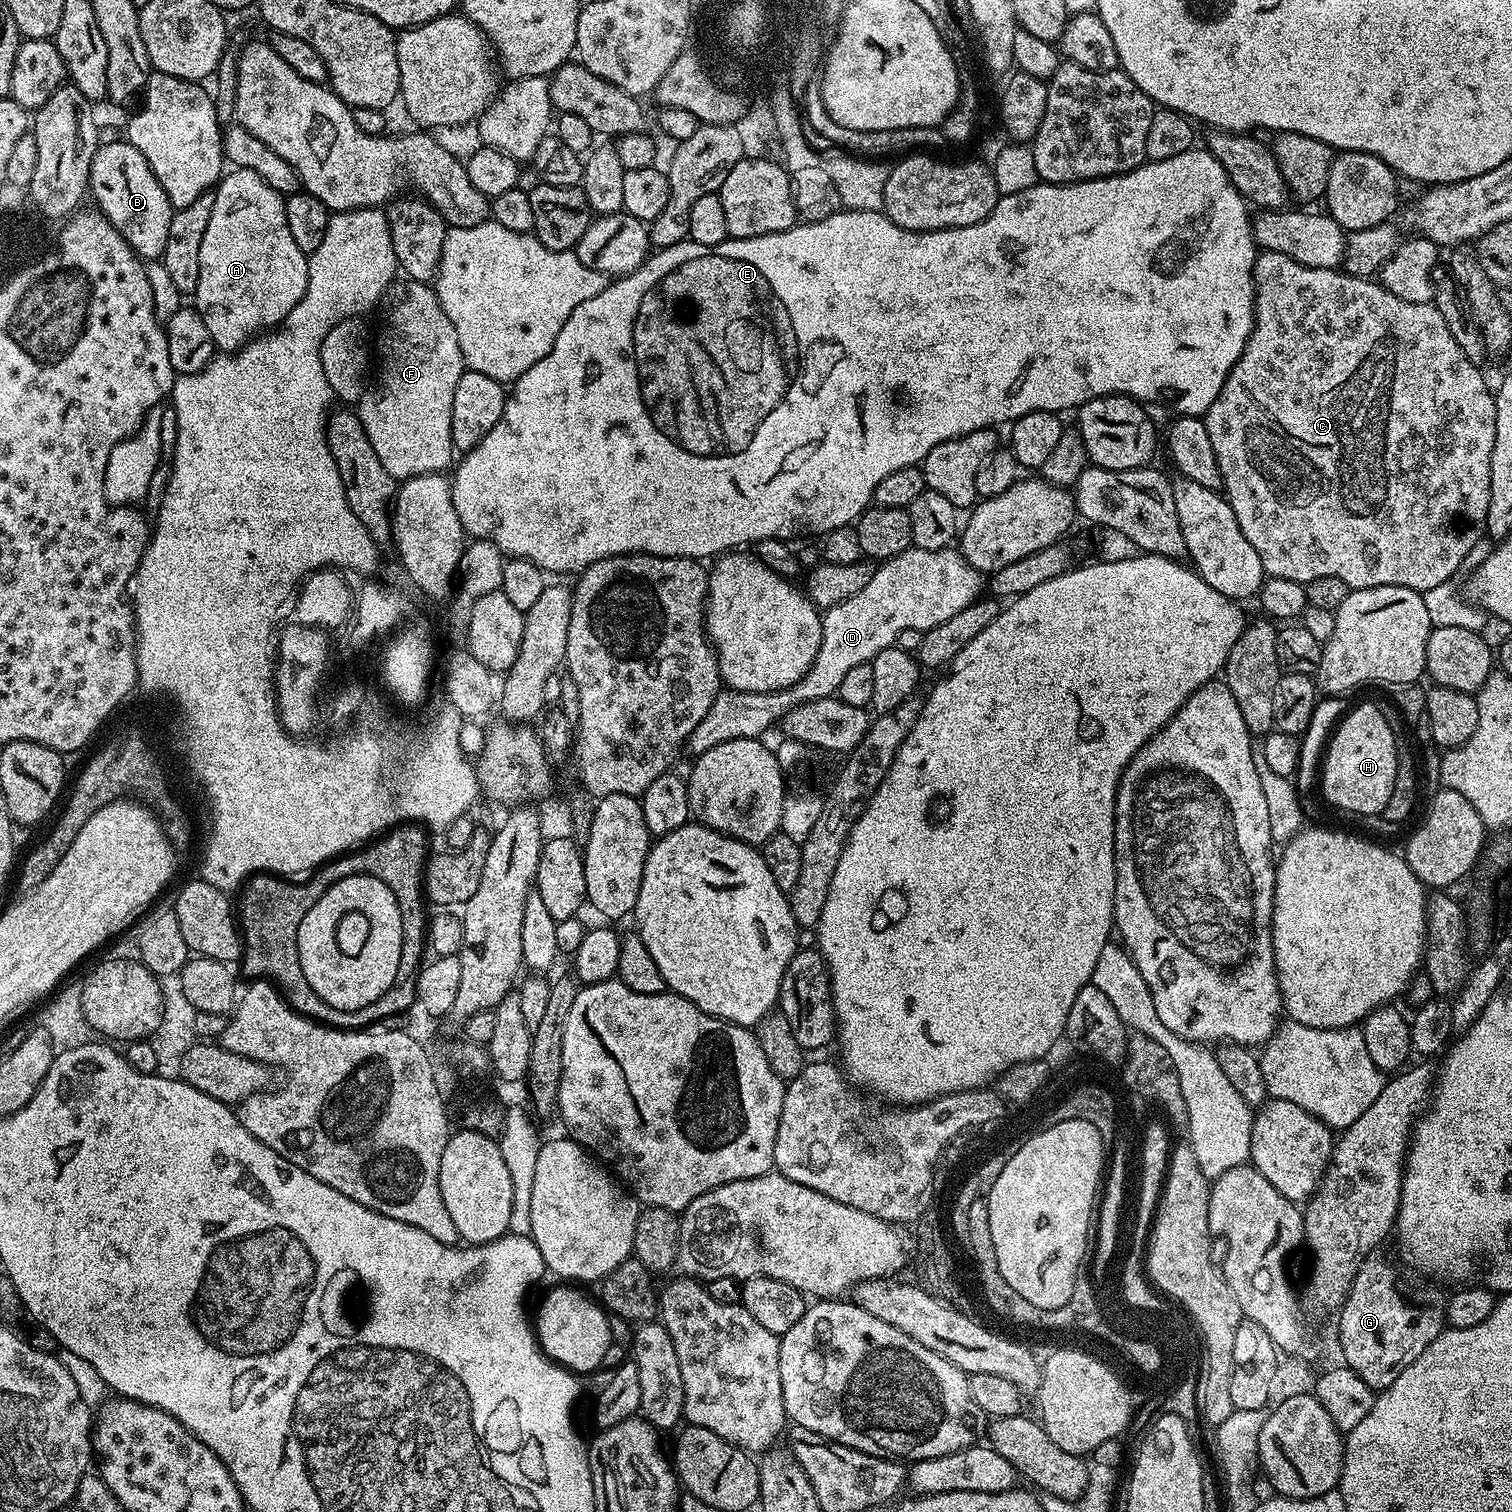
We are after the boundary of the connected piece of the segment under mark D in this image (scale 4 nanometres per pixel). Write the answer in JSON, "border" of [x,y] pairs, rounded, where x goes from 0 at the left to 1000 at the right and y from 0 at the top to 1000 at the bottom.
{"border":[[[603,362],[597,366],[591,369],[584,371],[577,378],[575,385],[565,393],[565,396],[560,396],[560,398],[554,398],[554,401],[547,403],[544,407],[544,425],[541,427],[541,433],[533,443],[533,446],[525,454],[512,456],[511,458],[489,458],[483,454],[479,454],[472,462],[470,470],[467,470],[467,475],[456,486],[454,490],[454,497],[458,497],[458,501],[463,500],[467,496],[475,493],[478,491],[483,491],[488,488],[499,489],[505,487],[507,481],[511,481],[517,478],[519,473],[525,467],[530,467],[530,464],[538,464],[541,462],[547,460],[553,460],[555,454],[557,454],[557,450],[560,448],[565,440],[570,440],[576,438],[583,430],[591,428],[593,423],[597,418],[606,418],[610,419],[615,417],[616,415],[624,412],[634,406],[640,400],[644,399],[649,392],[649,381],[642,376],[634,364],[629,362],[623,364],[610,364],[607,362]]]}

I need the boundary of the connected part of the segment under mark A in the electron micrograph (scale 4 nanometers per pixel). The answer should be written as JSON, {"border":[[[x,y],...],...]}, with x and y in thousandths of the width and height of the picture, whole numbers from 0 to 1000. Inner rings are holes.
{"border":[[[153,111],[144,121],[142,126],[142,140],[139,141],[136,155],[134,157],[128,203],[132,207],[134,213],[136,213],[136,218],[139,218],[139,224],[143,227],[144,231],[148,234],[155,234],[165,225],[187,215],[202,194],[205,172],[202,167],[197,165],[197,160],[194,160],[194,155],[192,155],[188,130],[173,120],[168,112]]]}

